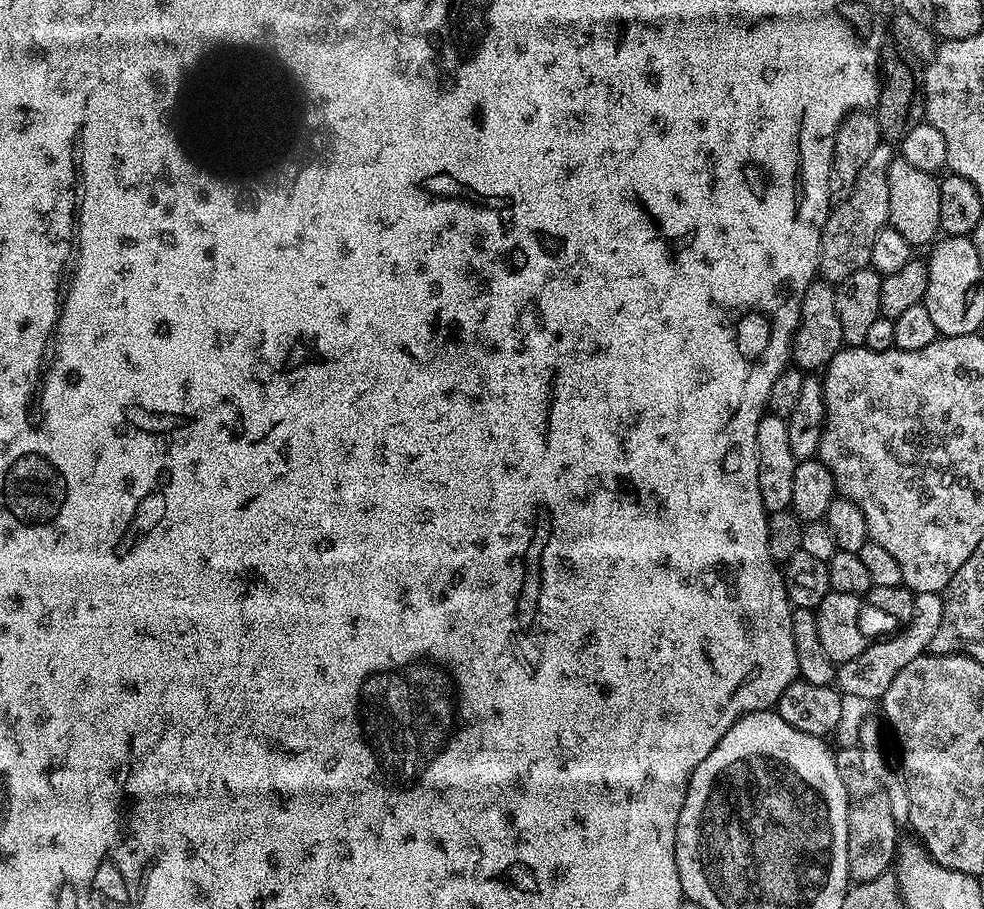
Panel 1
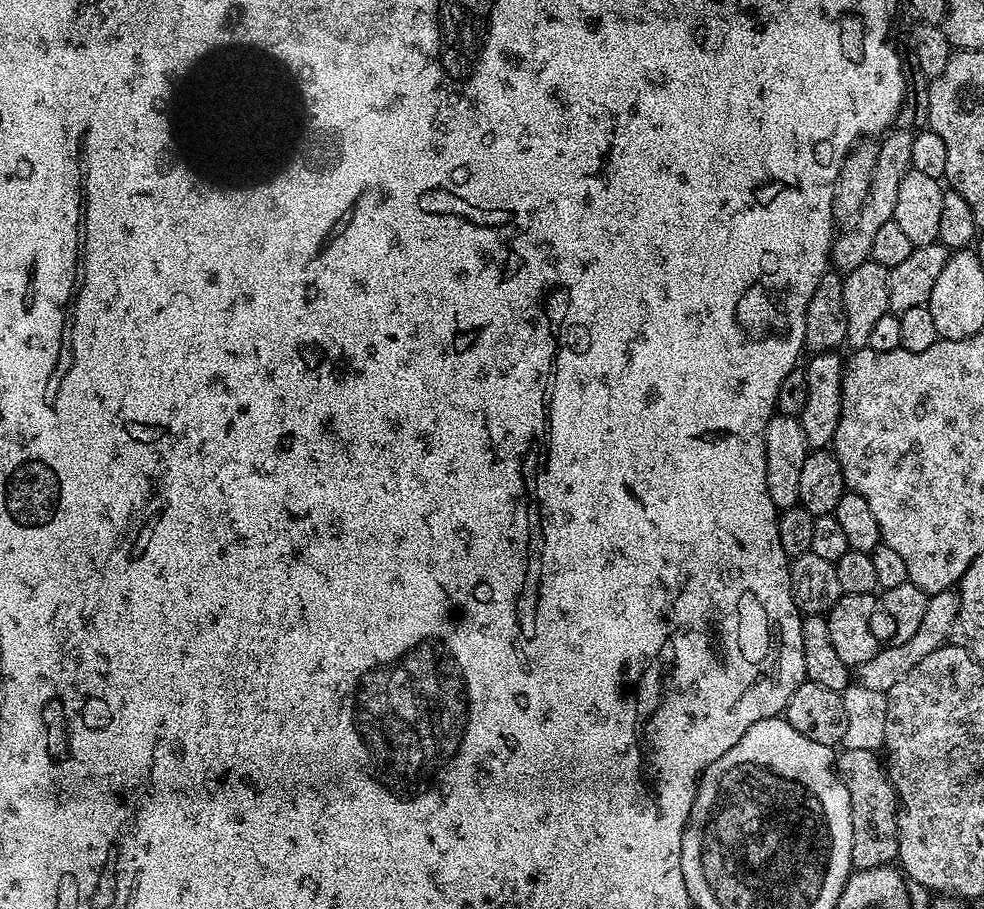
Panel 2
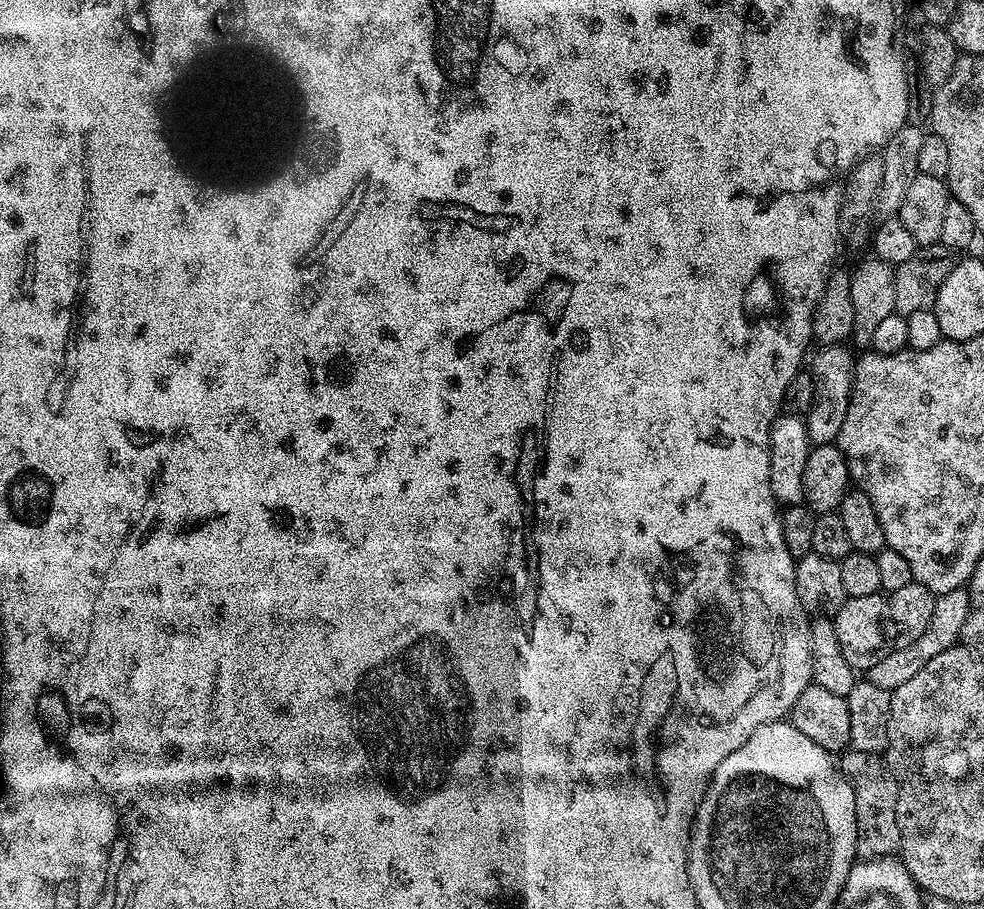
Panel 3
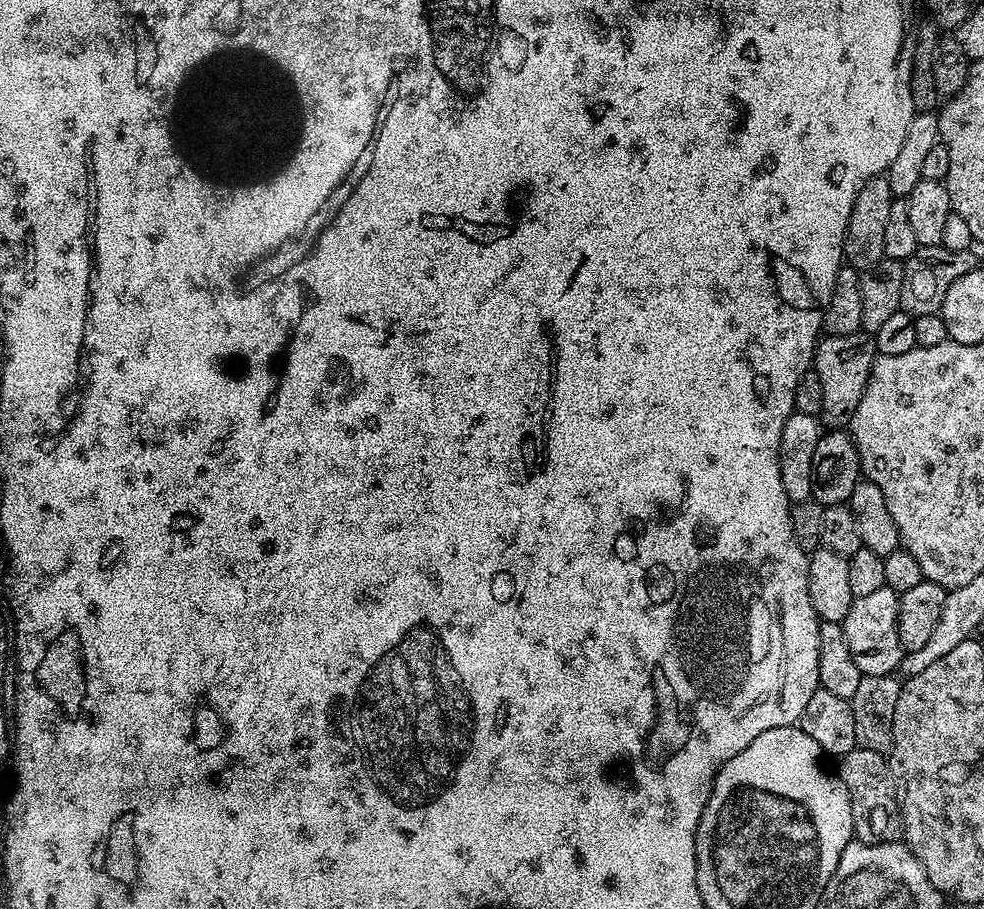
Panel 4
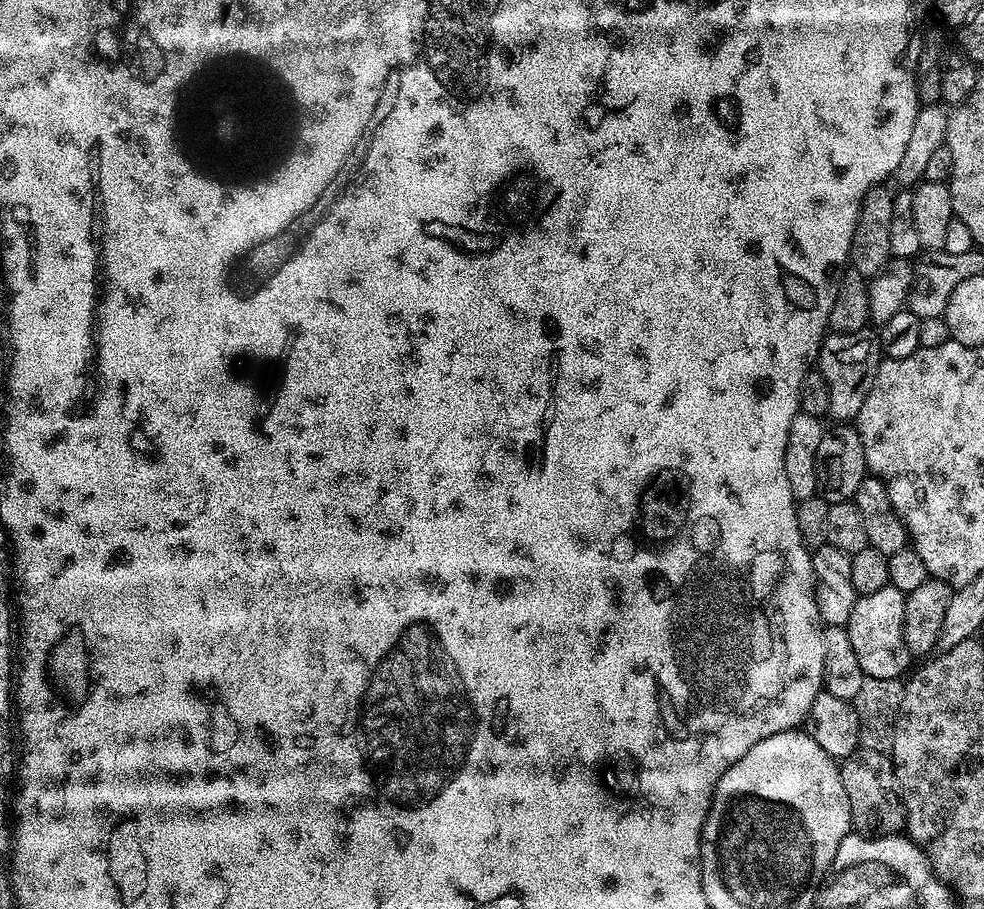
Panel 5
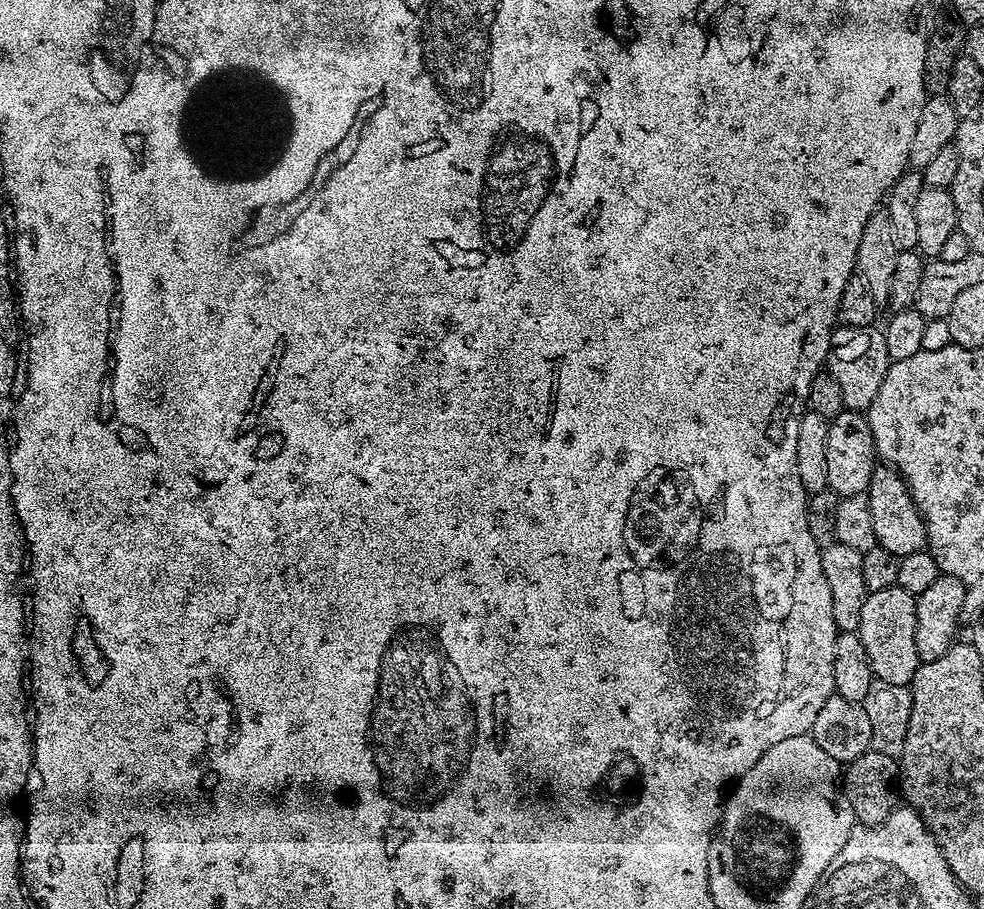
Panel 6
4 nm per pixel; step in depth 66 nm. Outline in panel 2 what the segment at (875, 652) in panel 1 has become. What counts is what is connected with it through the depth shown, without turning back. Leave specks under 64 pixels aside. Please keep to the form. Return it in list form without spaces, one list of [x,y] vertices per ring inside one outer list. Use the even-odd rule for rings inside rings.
[[[955,591],[931,593],[928,598],[926,618],[922,618],[922,626],[918,626],[914,638],[910,638],[910,642],[901,644],[889,643],[889,648],[888,645],[881,647],[880,651],[874,654],[874,658],[870,658],[870,662],[862,662],[858,669],[858,675],[860,675],[858,683],[866,686],[866,690],[878,690],[887,694],[899,680],[906,678],[906,674],[910,674],[910,670],[914,670],[914,666],[918,666],[918,662],[922,662],[922,658],[927,658],[930,654],[934,654],[934,650],[949,643],[959,609],[960,598]]]

